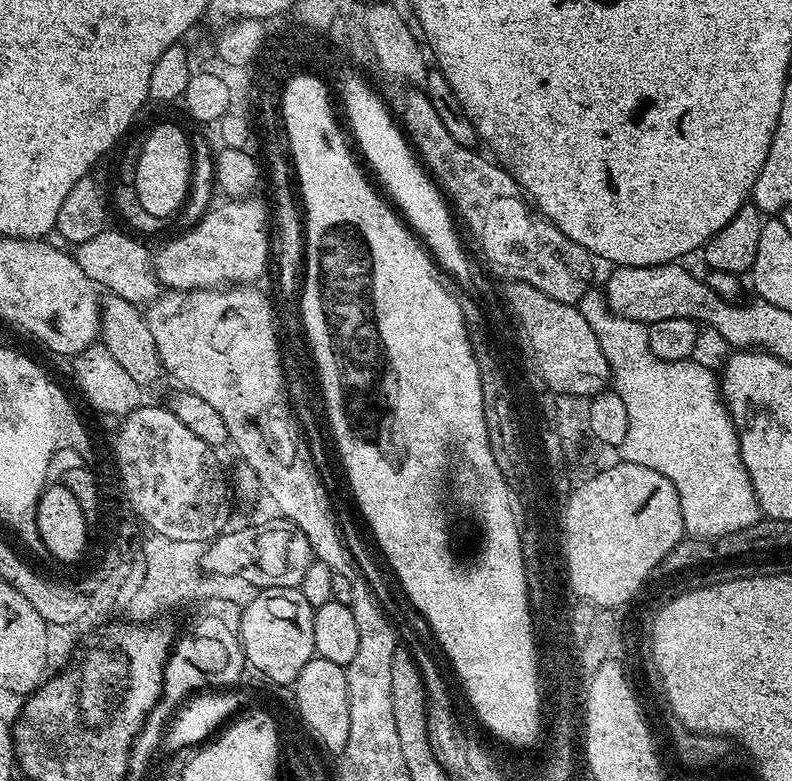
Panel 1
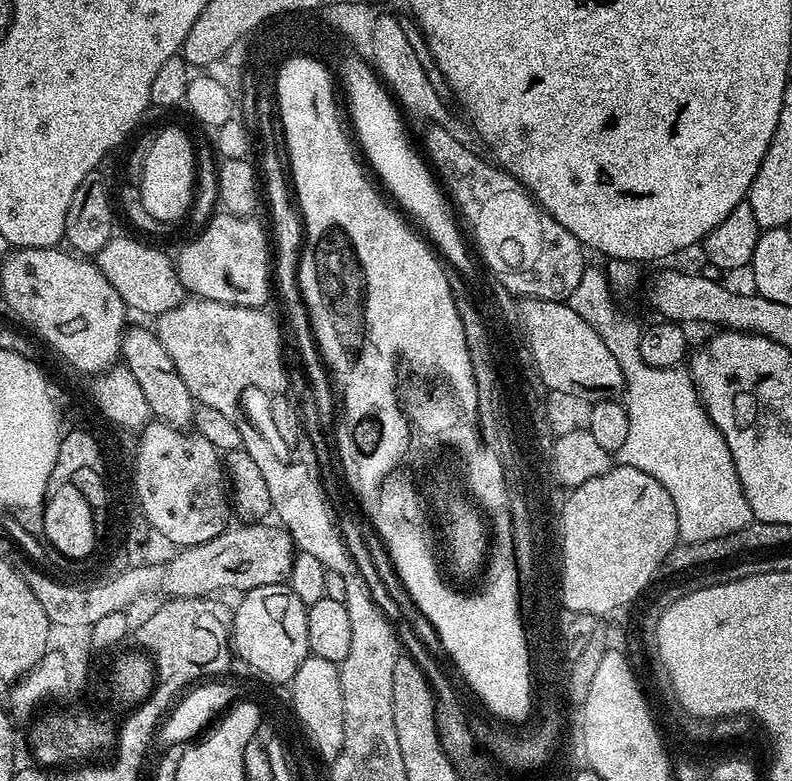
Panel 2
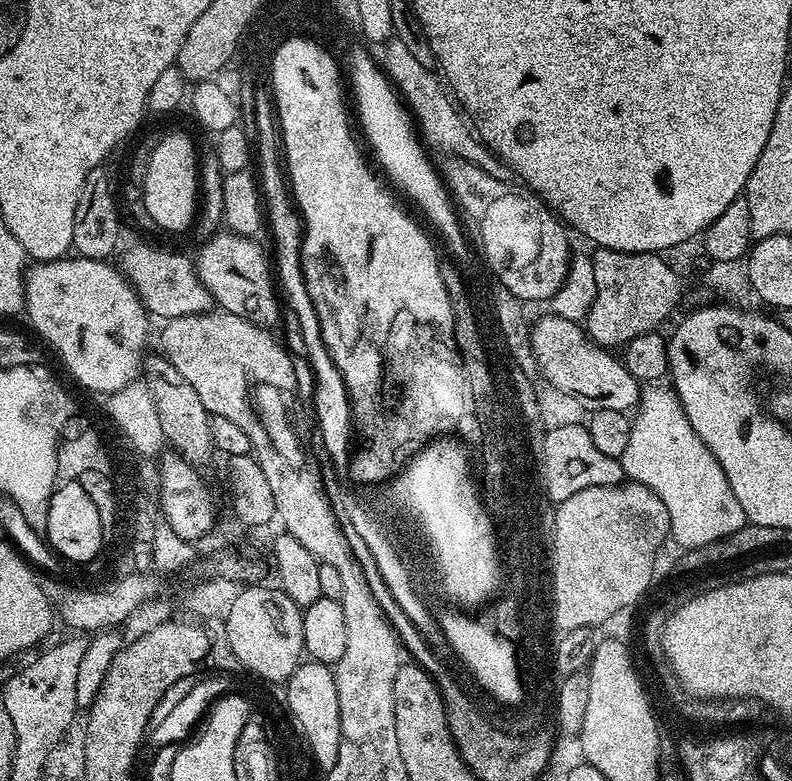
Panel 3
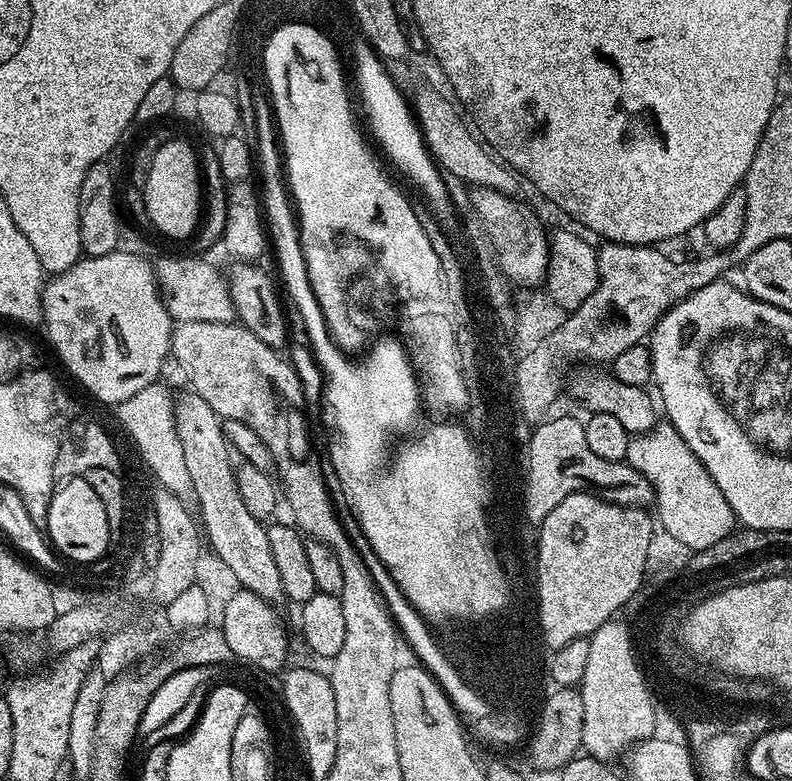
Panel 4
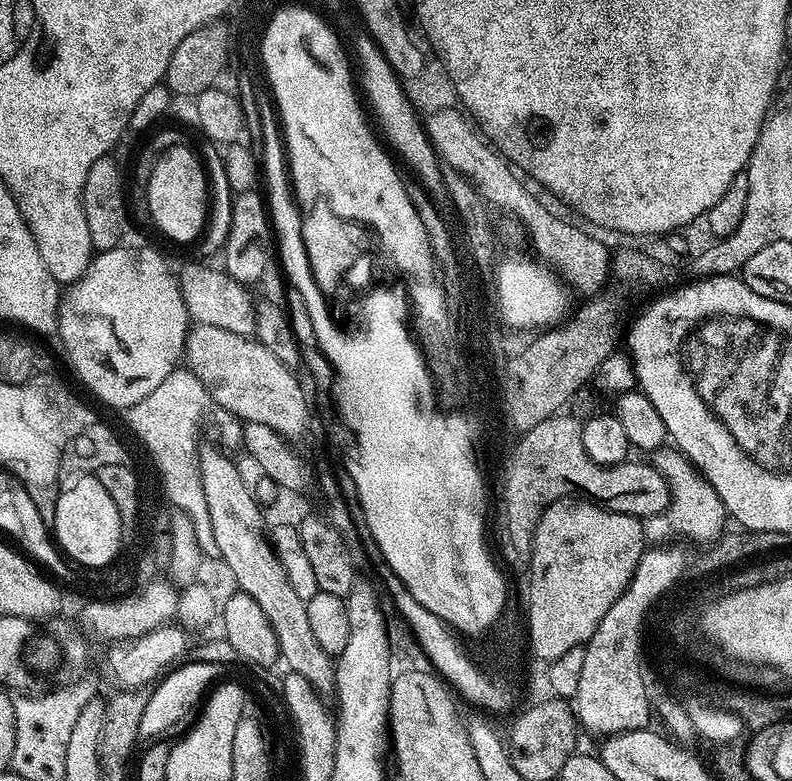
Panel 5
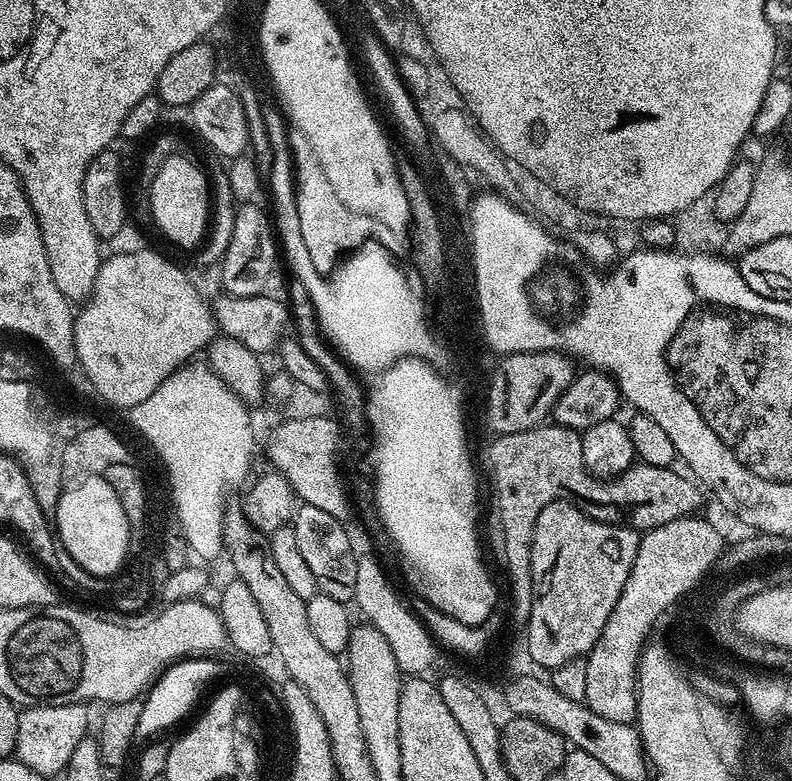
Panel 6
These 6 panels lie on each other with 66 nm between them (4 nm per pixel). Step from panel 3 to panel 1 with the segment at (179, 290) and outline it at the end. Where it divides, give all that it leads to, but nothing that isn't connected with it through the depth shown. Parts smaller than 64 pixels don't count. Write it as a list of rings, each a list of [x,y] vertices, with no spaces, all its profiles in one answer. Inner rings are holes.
[[[105,228],[90,238],[89,241],[77,245],[74,250],[76,261],[80,265],[82,272],[86,274],[92,282],[99,287],[106,287],[111,295],[122,297],[123,300],[131,302],[131,304],[142,306],[154,301],[160,294],[160,283],[156,277],[154,262],[151,251],[138,240],[118,231]]]

